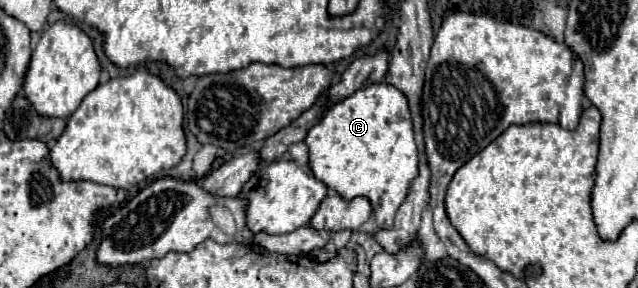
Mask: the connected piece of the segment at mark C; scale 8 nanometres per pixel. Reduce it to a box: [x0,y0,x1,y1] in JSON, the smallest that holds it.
[304,82,418,230]

